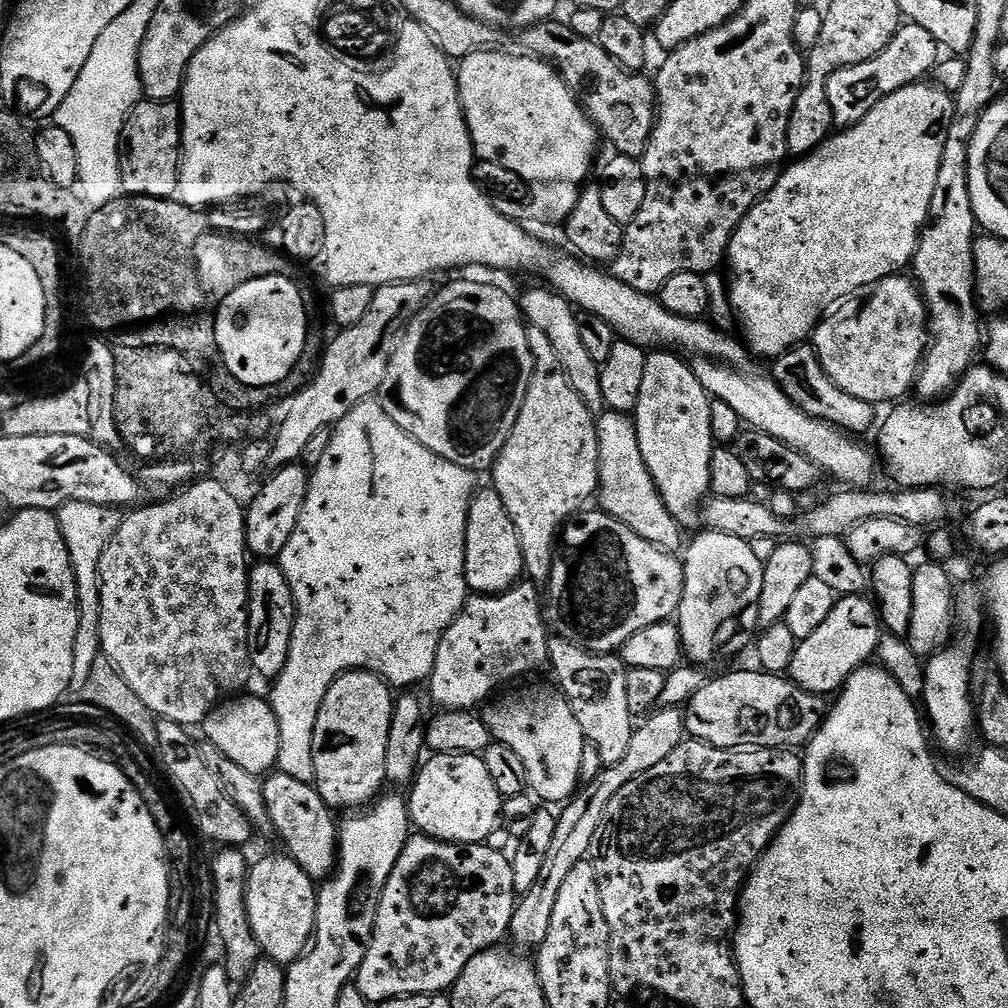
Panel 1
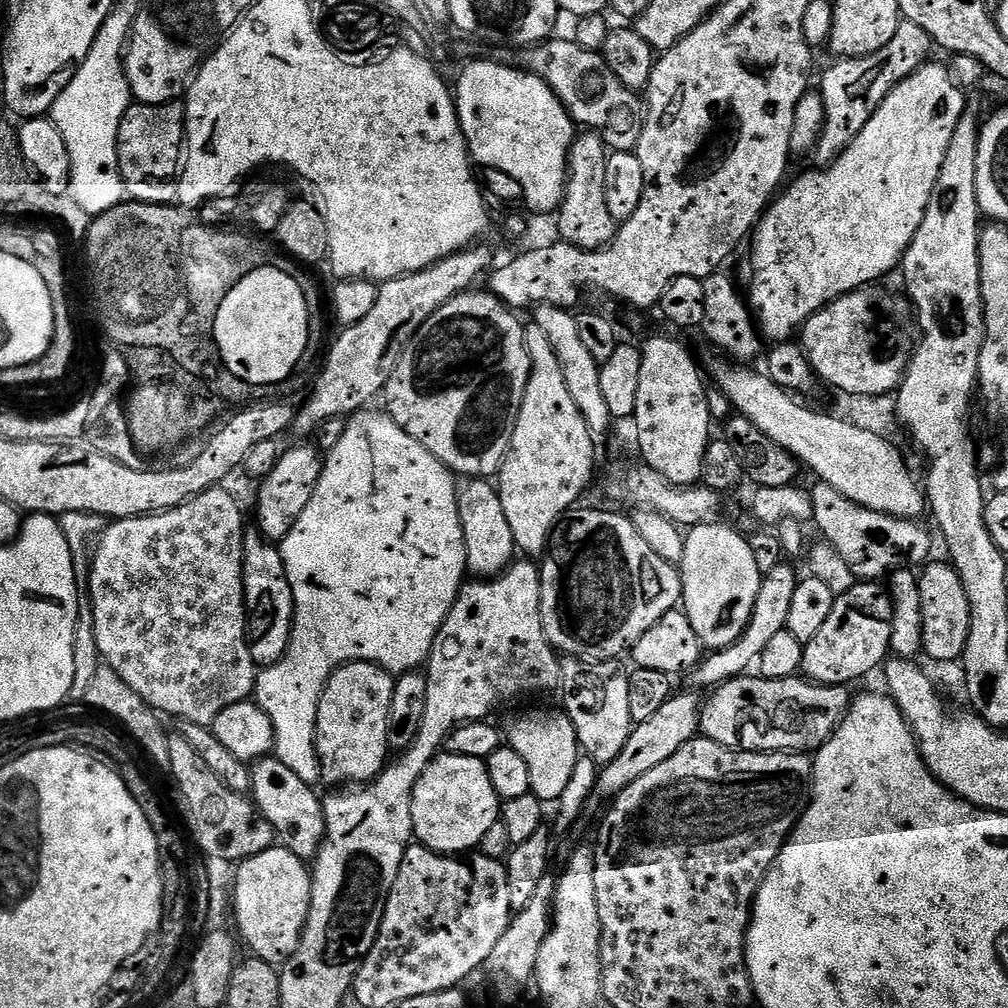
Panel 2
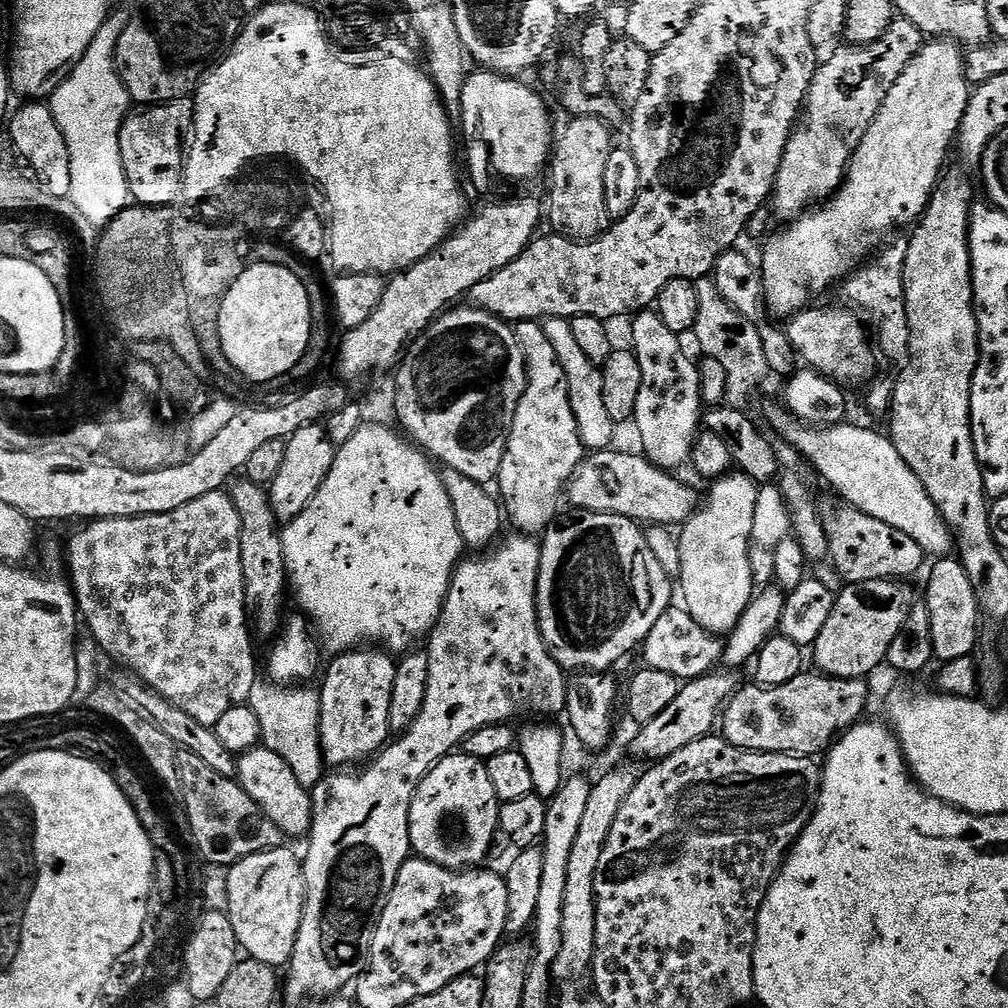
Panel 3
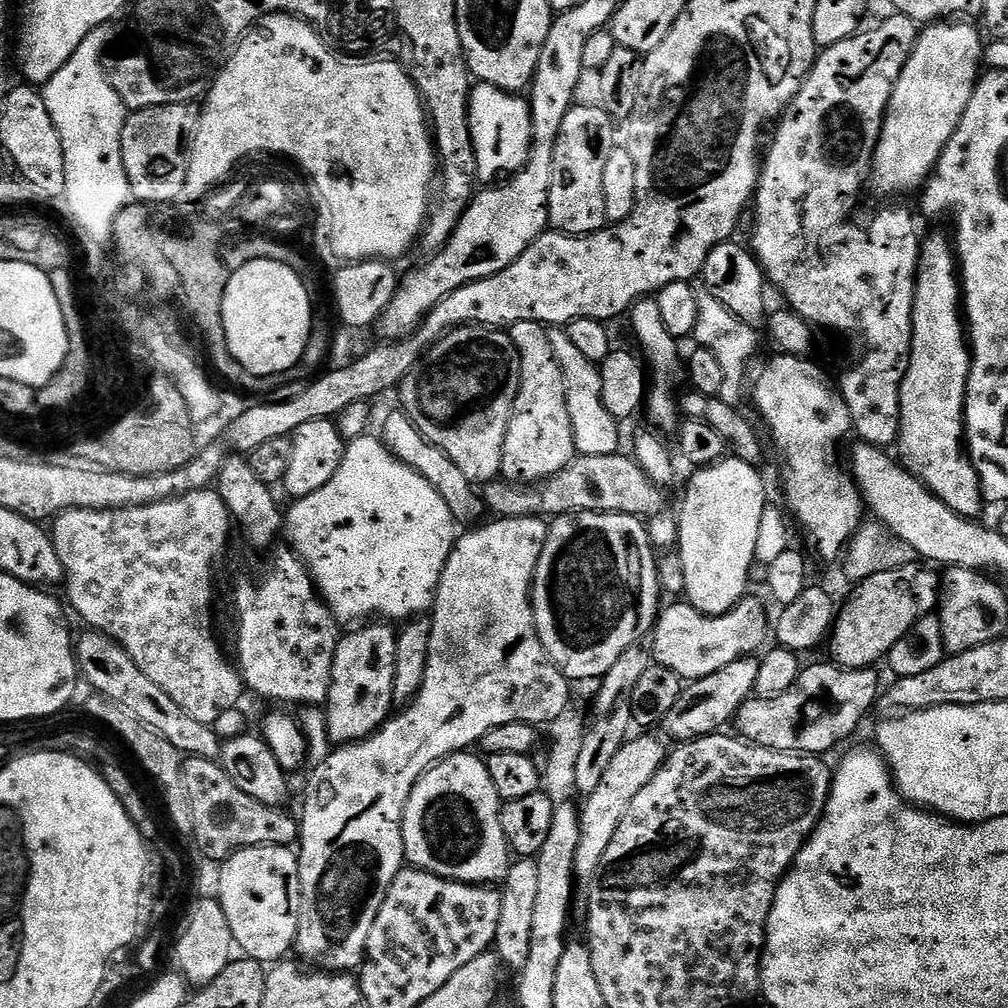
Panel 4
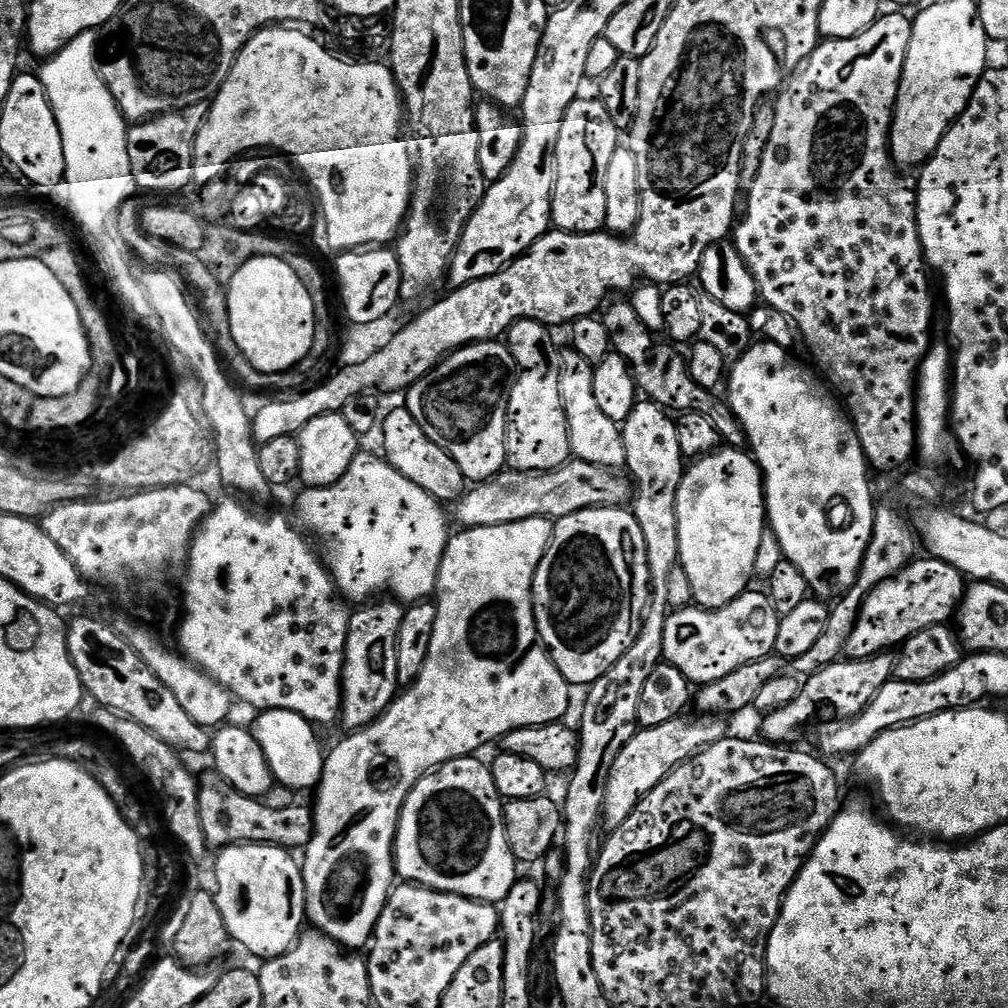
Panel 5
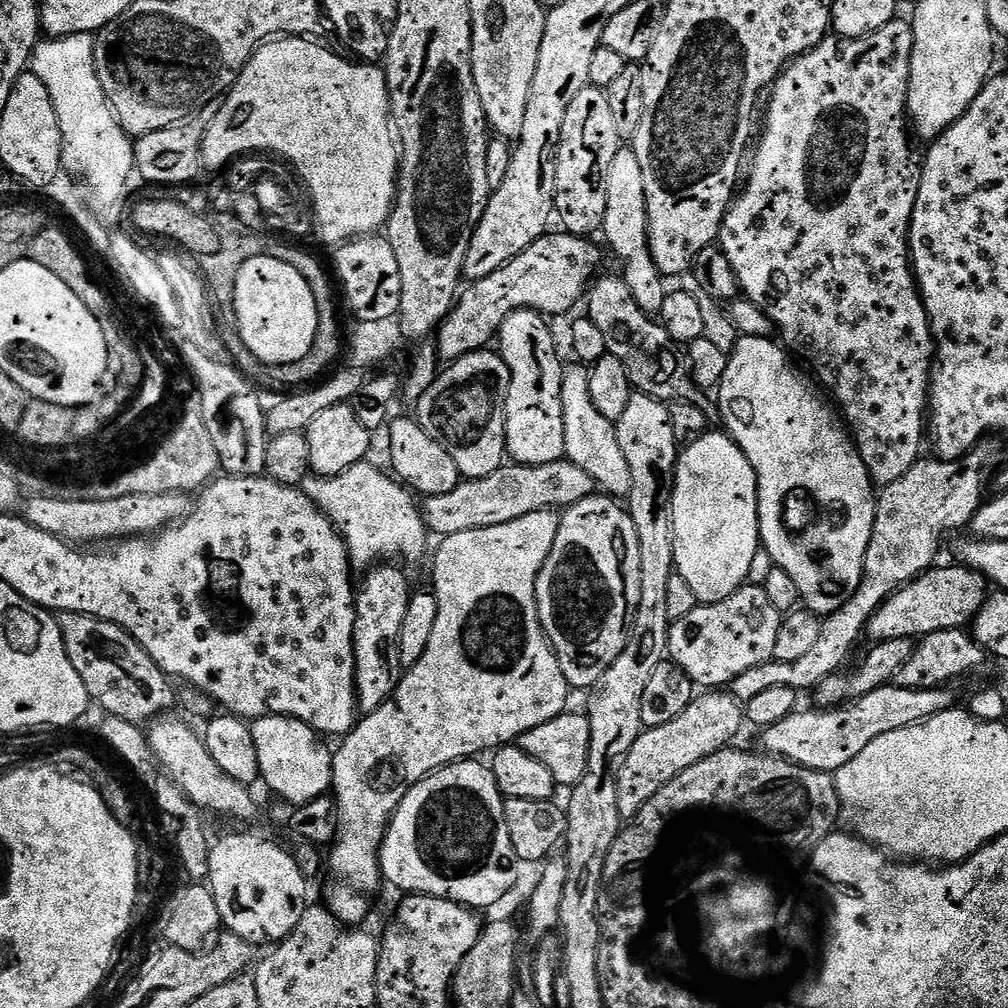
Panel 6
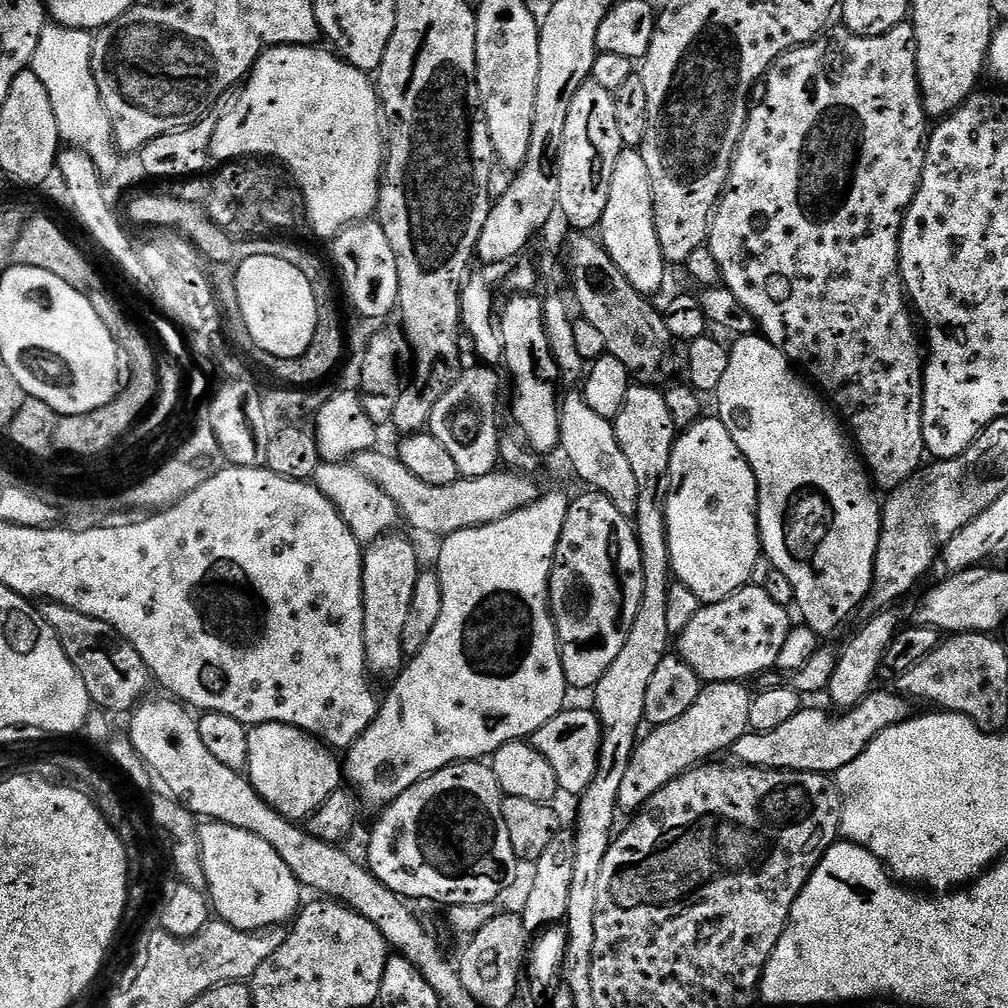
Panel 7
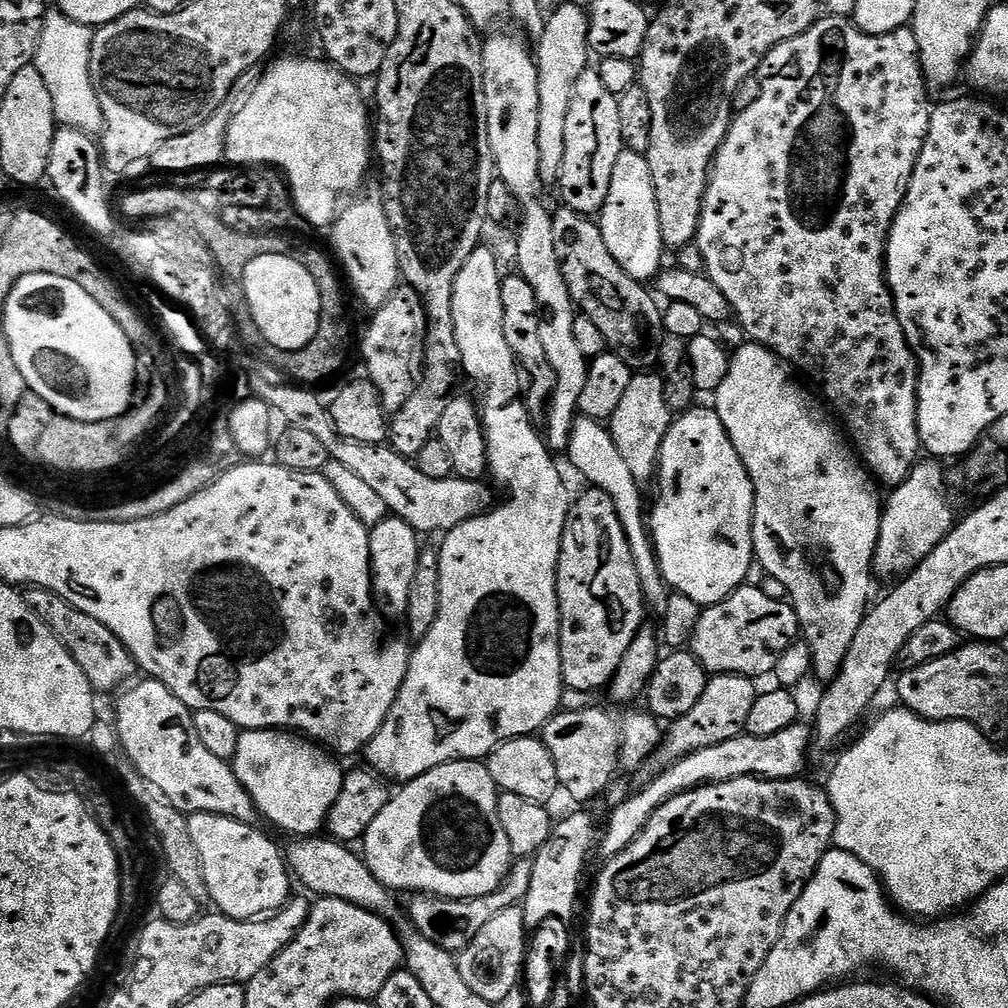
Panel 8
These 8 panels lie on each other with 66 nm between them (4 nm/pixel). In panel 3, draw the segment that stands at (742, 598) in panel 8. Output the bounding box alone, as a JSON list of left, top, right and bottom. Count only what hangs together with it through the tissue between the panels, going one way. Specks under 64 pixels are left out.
[643,606,725,682]

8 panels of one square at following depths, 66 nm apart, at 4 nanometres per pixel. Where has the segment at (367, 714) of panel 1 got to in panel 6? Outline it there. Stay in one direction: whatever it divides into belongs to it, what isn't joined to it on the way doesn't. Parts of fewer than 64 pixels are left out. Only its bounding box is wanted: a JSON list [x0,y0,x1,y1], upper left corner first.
[354,562,414,714]

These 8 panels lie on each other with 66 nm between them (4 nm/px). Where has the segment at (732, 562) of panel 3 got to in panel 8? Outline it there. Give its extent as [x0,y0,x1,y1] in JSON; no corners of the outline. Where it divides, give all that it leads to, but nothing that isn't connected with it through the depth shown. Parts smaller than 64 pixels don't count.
[650,406,756,606]

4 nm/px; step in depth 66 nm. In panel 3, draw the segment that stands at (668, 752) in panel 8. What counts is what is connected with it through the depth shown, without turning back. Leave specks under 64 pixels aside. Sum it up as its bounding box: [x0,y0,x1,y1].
[552,764,641,981]

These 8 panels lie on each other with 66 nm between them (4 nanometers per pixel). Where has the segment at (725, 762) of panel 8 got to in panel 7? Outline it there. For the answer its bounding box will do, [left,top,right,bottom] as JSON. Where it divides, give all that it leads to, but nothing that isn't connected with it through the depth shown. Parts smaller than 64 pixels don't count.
[730,690,914,774]

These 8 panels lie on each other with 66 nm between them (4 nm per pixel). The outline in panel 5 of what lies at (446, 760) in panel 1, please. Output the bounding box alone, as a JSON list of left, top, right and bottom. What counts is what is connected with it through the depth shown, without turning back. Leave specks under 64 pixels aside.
[396,755,518,905]

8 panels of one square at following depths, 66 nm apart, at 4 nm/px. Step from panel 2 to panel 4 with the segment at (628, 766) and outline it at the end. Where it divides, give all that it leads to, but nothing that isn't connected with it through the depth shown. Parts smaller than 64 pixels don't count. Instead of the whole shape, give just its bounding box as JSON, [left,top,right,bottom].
[662,655,760,742]

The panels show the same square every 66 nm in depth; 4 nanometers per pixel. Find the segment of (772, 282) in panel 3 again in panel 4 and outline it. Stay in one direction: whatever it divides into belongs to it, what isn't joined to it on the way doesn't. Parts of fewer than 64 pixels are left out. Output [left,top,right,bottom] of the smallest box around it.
[870,22,982,196]

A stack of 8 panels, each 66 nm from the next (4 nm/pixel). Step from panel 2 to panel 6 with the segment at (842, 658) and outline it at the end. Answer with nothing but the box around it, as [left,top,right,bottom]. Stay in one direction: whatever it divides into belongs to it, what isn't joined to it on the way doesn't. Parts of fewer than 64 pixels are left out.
[866,566,990,642]

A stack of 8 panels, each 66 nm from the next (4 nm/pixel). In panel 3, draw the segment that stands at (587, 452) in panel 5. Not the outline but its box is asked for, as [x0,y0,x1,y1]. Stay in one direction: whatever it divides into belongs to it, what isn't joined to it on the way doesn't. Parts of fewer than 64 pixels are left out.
[543,316,617,450]

